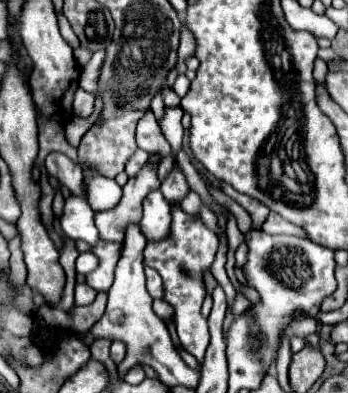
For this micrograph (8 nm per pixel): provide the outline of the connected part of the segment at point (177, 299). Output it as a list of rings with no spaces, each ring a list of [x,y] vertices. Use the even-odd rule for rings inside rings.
[[[171,206],[173,224],[171,234],[161,242],[149,242],[145,248],[145,264],[155,268],[163,280],[163,300],[175,308],[175,326],[181,346],[191,352],[202,367],[203,354],[210,342],[207,318],[201,314],[201,304],[205,298],[203,272],[215,260],[217,252],[217,236],[211,232],[201,220],[193,220],[179,206]],[[187,270],[189,274],[185,274]]]

